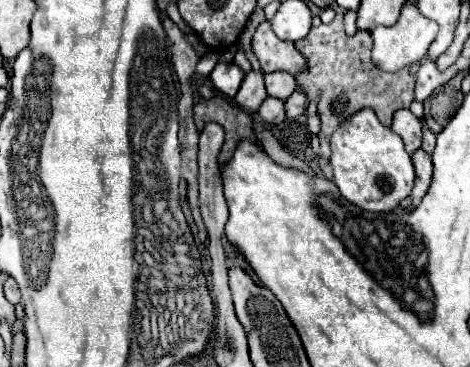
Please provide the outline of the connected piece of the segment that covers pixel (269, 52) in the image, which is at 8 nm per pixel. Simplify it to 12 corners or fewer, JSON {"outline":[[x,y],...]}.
{"outline":[[269,21],[257,27],[251,47],[263,73],[305,69],[305,57],[279,39]]}

